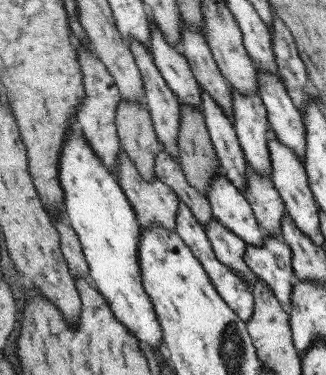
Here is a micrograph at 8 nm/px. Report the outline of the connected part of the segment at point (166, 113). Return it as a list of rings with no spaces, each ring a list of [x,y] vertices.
[[[132,40],[128,43],[128,46],[133,52],[136,64],[138,65],[144,87],[144,106],[147,108],[148,113],[151,115],[153,127],[155,128],[158,140],[161,142],[162,149],[167,153],[170,153],[177,161],[179,156],[179,150],[177,147],[177,138],[179,133],[181,105],[177,96],[169,89],[169,86],[165,83],[162,73],[158,70],[156,63],[154,62],[151,51],[145,46],[142,46],[140,42]]]

